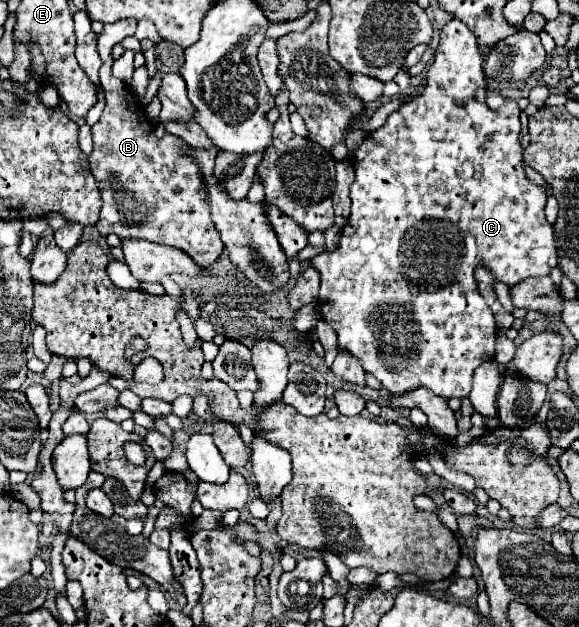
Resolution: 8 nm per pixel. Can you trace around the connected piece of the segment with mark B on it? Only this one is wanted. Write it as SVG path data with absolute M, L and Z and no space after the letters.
M119 20L105 24L103 32L97 36L97 48L103 60L99 78L107 102L99 122L91 126L93 152L89 166L103 200L97 230L101 236L117 234L121 240L137 238L179 248L207 268L221 256L225 246L211 220L209 194L205 192L201 168L189 152L191 146L169 132L157 138L145 108L139 106L133 92L111 74L111 48L125 36L133 36L135 28L135 20Z

